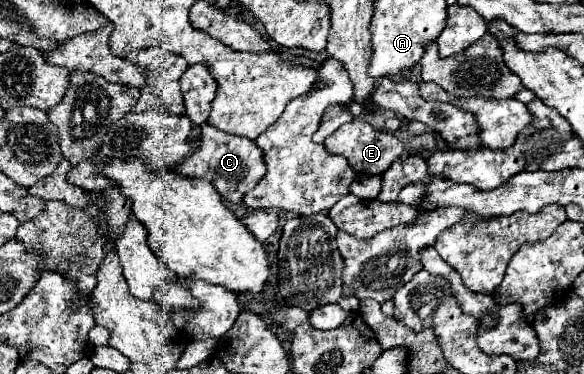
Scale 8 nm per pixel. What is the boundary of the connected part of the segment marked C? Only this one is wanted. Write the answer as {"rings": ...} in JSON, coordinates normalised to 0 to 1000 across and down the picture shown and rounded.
{"rings":[[[346,329],[339,404],[318,420],[301,457],[315,473],[339,473],[339,479],[360,484],[390,543],[404,548],[414,537],[414,527],[425,511],[432,511],[442,495],[445,479],[452,479],[455,436],[452,436],[452,409],[442,398],[442,388],[432,372],[390,361],[360,329]]]}

